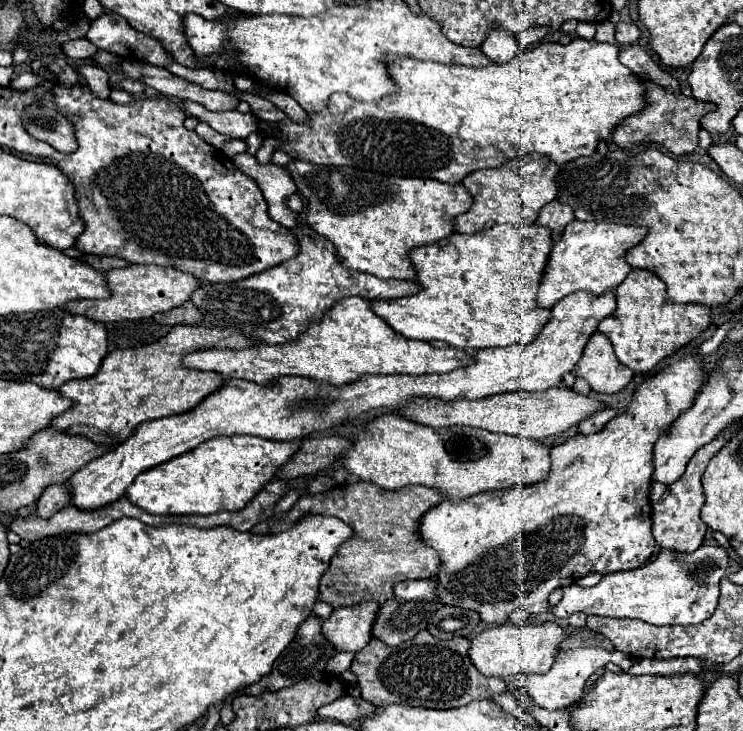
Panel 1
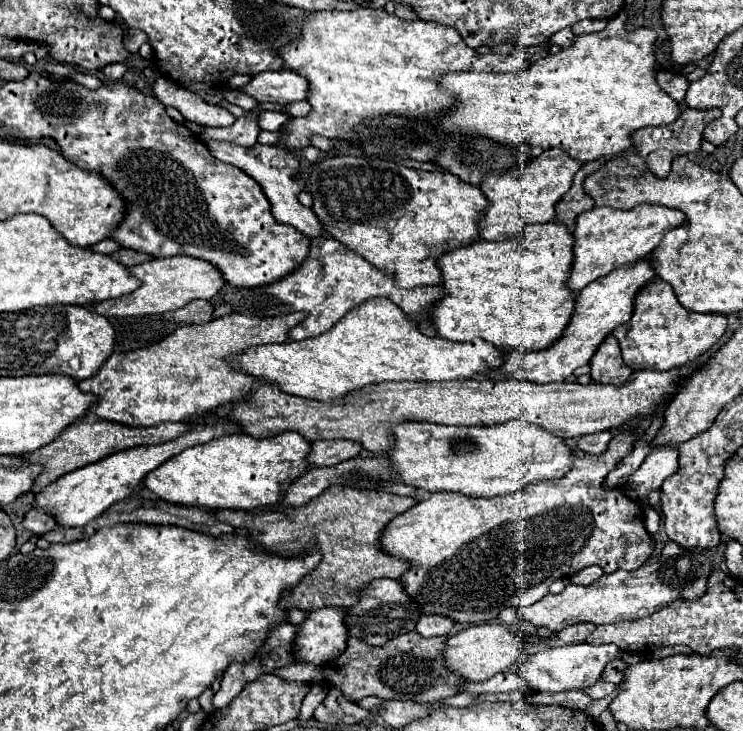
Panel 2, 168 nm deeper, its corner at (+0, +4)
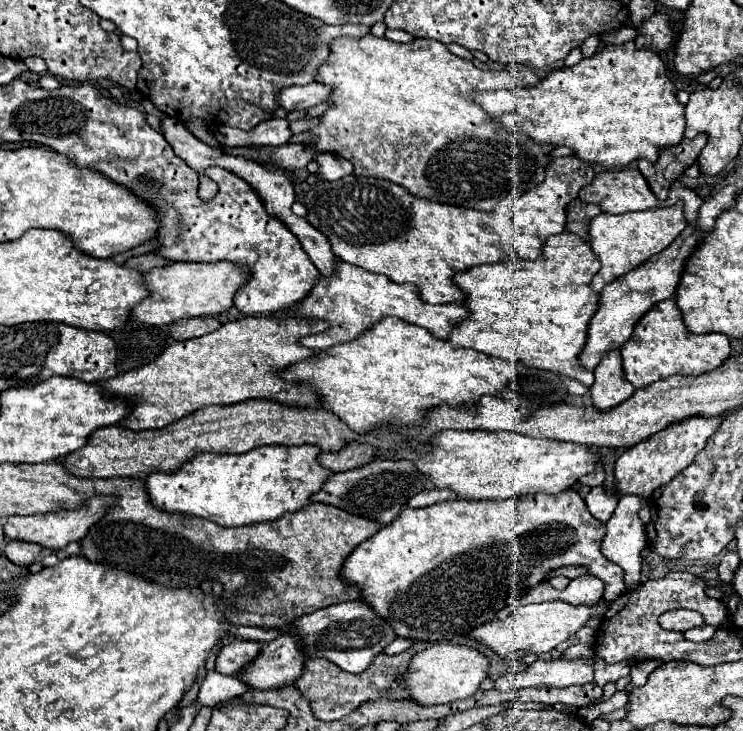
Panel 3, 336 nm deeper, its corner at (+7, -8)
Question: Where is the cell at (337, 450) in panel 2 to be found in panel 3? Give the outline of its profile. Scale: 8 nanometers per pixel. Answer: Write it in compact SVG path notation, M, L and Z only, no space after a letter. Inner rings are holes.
M353 442L353 444L347 444L345 448L341 448L339 452L323 452L319 456L319 464L333 472L345 472L345 470L365 466L375 456L377 456L377 448L373 448L371 444Z

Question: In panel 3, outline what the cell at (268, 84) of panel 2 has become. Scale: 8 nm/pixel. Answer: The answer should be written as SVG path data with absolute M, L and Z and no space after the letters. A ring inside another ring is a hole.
M317 82L305 84L305 86L289 86L279 92L279 104L289 112L291 110L305 110L315 104L327 102L331 96L331 90L333 88L329 88L325 84L317 84Z

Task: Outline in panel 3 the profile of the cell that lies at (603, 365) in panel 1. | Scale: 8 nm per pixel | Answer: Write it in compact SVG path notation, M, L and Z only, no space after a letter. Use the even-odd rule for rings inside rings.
M619 350L609 352L601 360L601 364L597 364L593 374L595 374L595 384L591 386L591 398L593 398L593 406L599 410L609 410L625 402L635 392L633 384L625 380Z

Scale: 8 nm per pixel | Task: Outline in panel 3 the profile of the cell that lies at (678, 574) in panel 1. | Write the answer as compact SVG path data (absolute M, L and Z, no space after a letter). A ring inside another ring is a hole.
M555 600L555 602L543 602L543 604L527 604L517 608L513 614L509 614L505 620L491 620L479 628L473 628L469 632L469 638L485 644L495 654L511 660L523 660L525 654L547 654L551 652L559 642L567 640L573 632L577 632L591 614L605 614L609 608L607 602L601 602L593 608L587 606L571 606L567 602Z

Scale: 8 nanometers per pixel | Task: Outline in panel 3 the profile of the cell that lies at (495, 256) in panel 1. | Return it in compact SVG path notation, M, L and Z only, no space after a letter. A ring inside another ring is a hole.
M571 232L549 236L549 240L543 246L543 256L535 262L517 258L517 260L507 260L497 264L483 264L483 266L459 272L455 276L455 282L467 294L465 306L471 312L471 316L451 330L449 342L455 348L473 348L487 356L521 360L527 366L553 370L561 376L567 376L567 378L583 382L585 386L591 386L595 382L595 376L593 372L585 370L579 364L579 354L587 342L589 320L599 308L599 294L589 288L591 278L597 272L599 272L599 260L589 248L589 242L581 240L577 234L571 234Z

